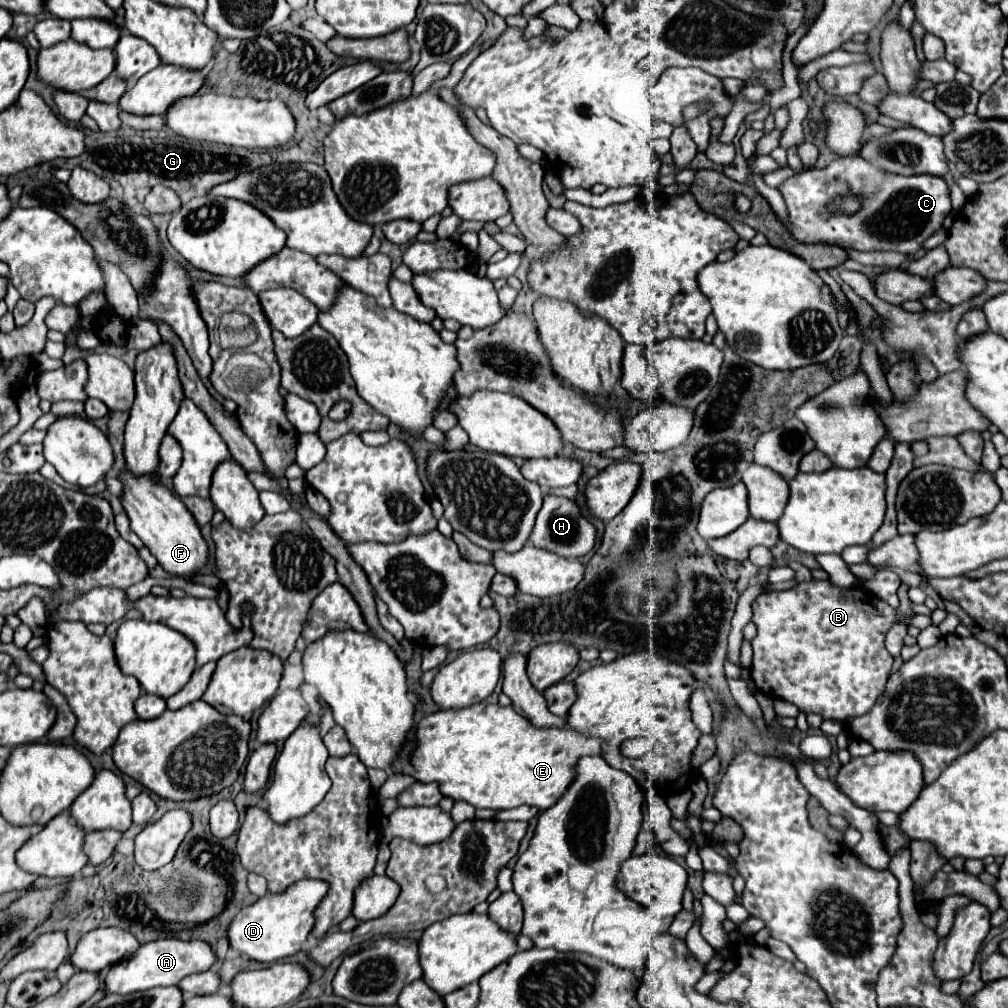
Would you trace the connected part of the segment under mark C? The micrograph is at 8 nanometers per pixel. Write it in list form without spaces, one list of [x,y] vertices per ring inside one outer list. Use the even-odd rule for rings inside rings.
[[[843,157],[835,159],[829,167],[825,169],[811,169],[803,171],[801,175],[789,177],[781,187],[779,187],[787,211],[791,217],[791,225],[787,229],[793,233],[797,241],[803,243],[833,243],[837,247],[851,247],[857,251],[899,251],[903,255],[913,255],[917,253],[925,239],[929,239],[935,231],[941,229],[943,219],[951,213],[951,197],[949,197],[949,185],[941,177],[922,174],[913,176],[893,175],[879,171],[871,163],[863,161],[861,157]],[[855,191],[863,195],[863,209],[855,215],[831,215],[827,213],[825,205],[831,201],[831,197],[837,197],[839,193]]]

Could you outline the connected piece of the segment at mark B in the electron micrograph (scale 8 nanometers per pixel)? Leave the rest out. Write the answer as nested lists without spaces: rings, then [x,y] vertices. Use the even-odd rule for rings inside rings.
[[[811,579],[799,583],[787,591],[769,591],[753,601],[751,621],[757,627],[757,637],[751,641],[753,647],[753,667],[751,679],[757,689],[769,697],[787,699],[799,707],[803,713],[817,713],[823,719],[843,721],[847,717],[863,715],[873,707],[875,699],[885,689],[887,677],[891,673],[893,657],[887,653],[883,639],[891,625],[905,623],[915,615],[913,601],[907,595],[909,585],[899,587],[899,607],[891,607],[883,599],[871,595],[865,587],[839,587],[829,579]]]

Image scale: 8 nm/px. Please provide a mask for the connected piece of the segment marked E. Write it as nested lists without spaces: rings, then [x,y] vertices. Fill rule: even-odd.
[[[477,703],[477,705],[469,705],[469,707],[463,707],[463,709],[447,709],[447,711],[437,711],[433,713],[431,717],[425,717],[417,723],[417,749],[413,753],[413,759],[411,759],[411,775],[415,775],[417,781],[423,781],[423,783],[429,783],[429,781],[437,781],[439,787],[441,787],[441,793],[459,801],[467,801],[471,803],[475,809],[513,809],[513,807],[519,807],[519,805],[535,805],[539,809],[549,809],[553,807],[565,793],[565,789],[569,789],[569,785],[573,783],[573,777],[577,777],[577,761],[585,755],[603,755],[603,741],[599,737],[585,737],[583,733],[577,733],[575,729],[569,729],[569,725],[565,725],[565,729],[537,729],[527,717],[521,717],[519,713],[515,713],[513,705],[509,707],[501,707],[499,703]]]

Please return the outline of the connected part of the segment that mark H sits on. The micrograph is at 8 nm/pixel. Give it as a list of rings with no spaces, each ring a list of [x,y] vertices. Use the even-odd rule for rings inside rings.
[[[545,493],[543,507],[537,513],[537,521],[529,537],[533,547],[549,549],[551,553],[557,553],[559,557],[565,557],[565,559],[579,559],[589,551],[593,551],[595,539],[597,539],[597,527],[591,523],[591,519],[581,515],[581,507],[573,499]]]

